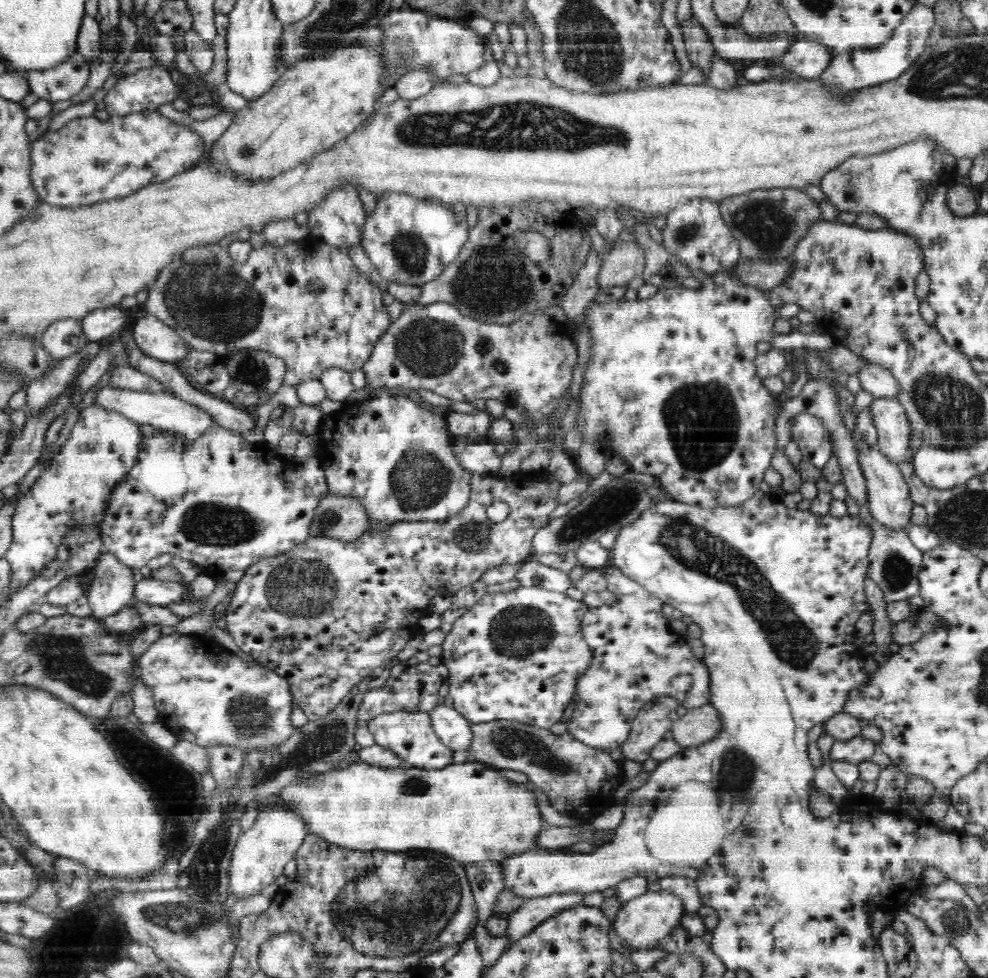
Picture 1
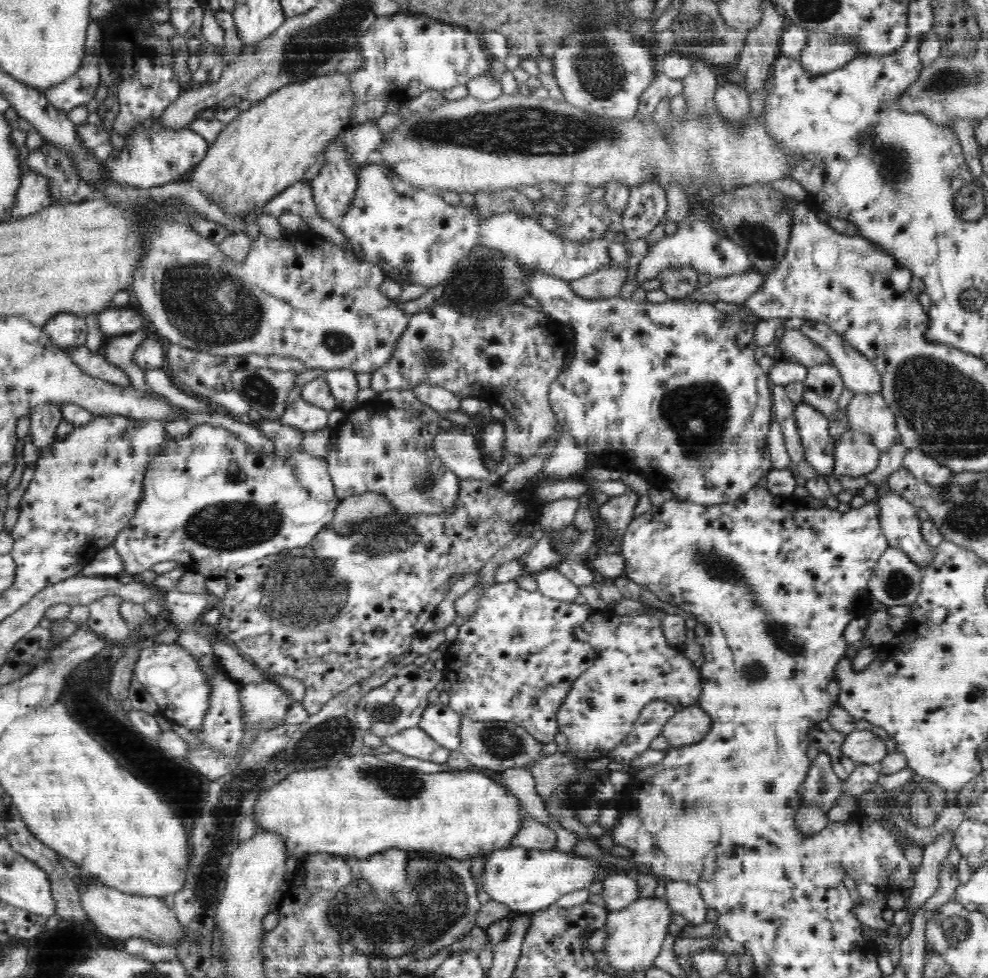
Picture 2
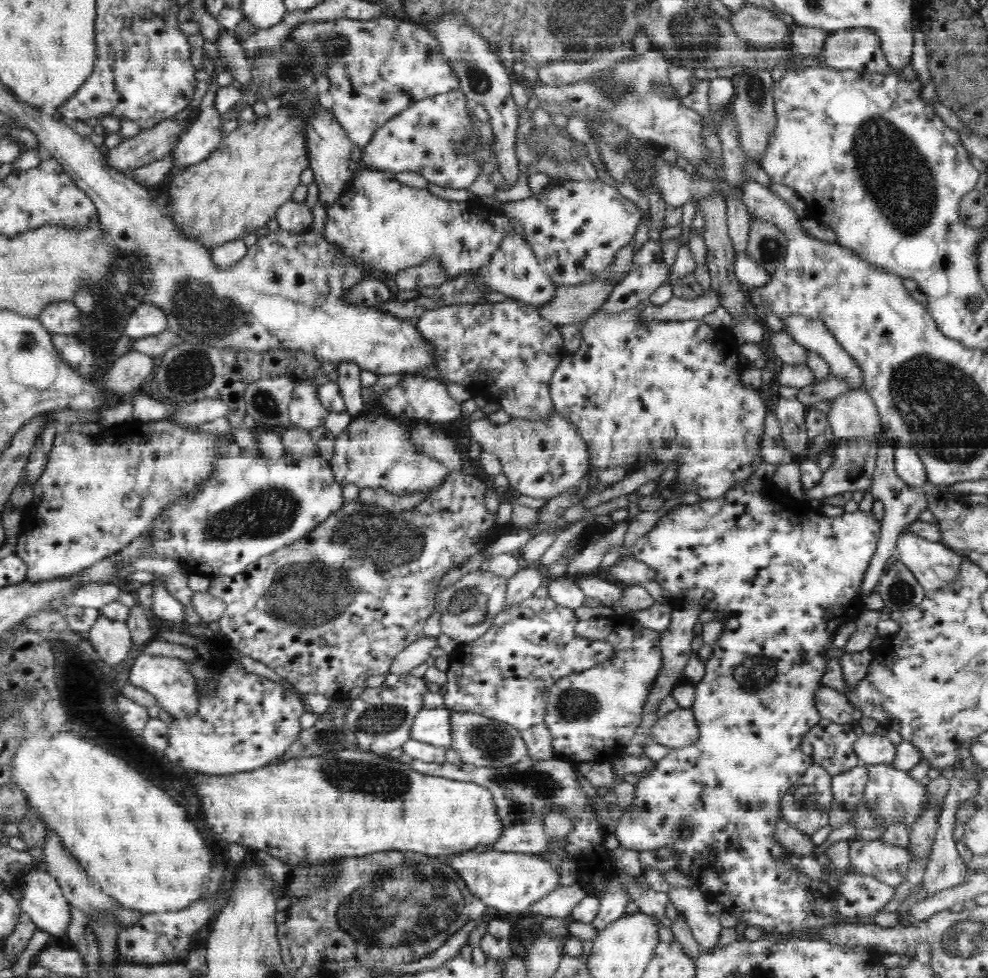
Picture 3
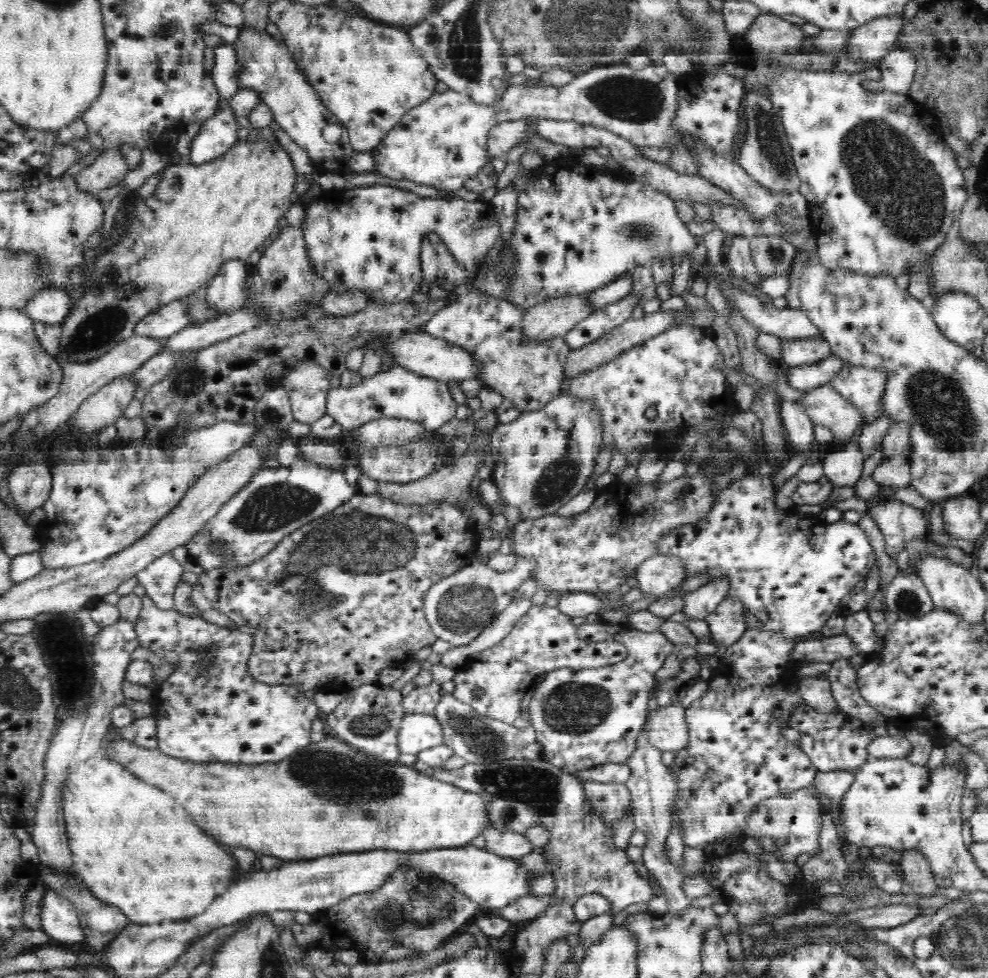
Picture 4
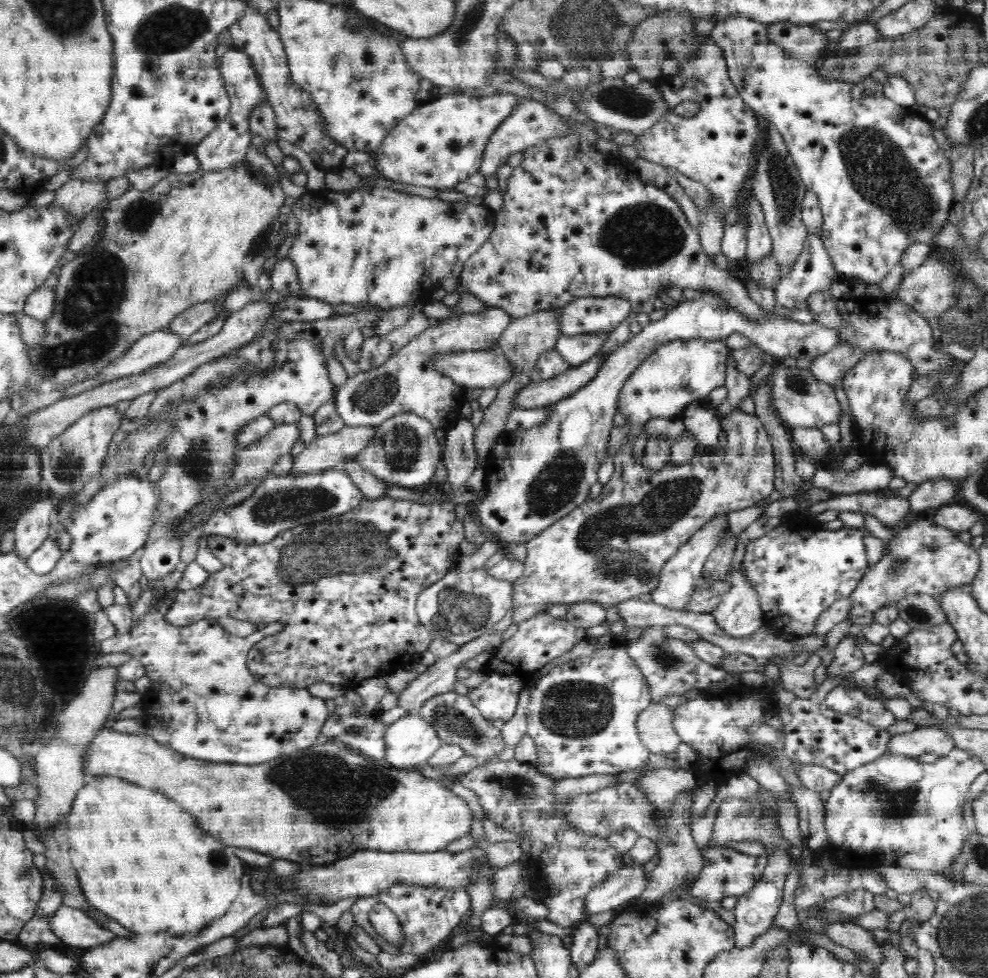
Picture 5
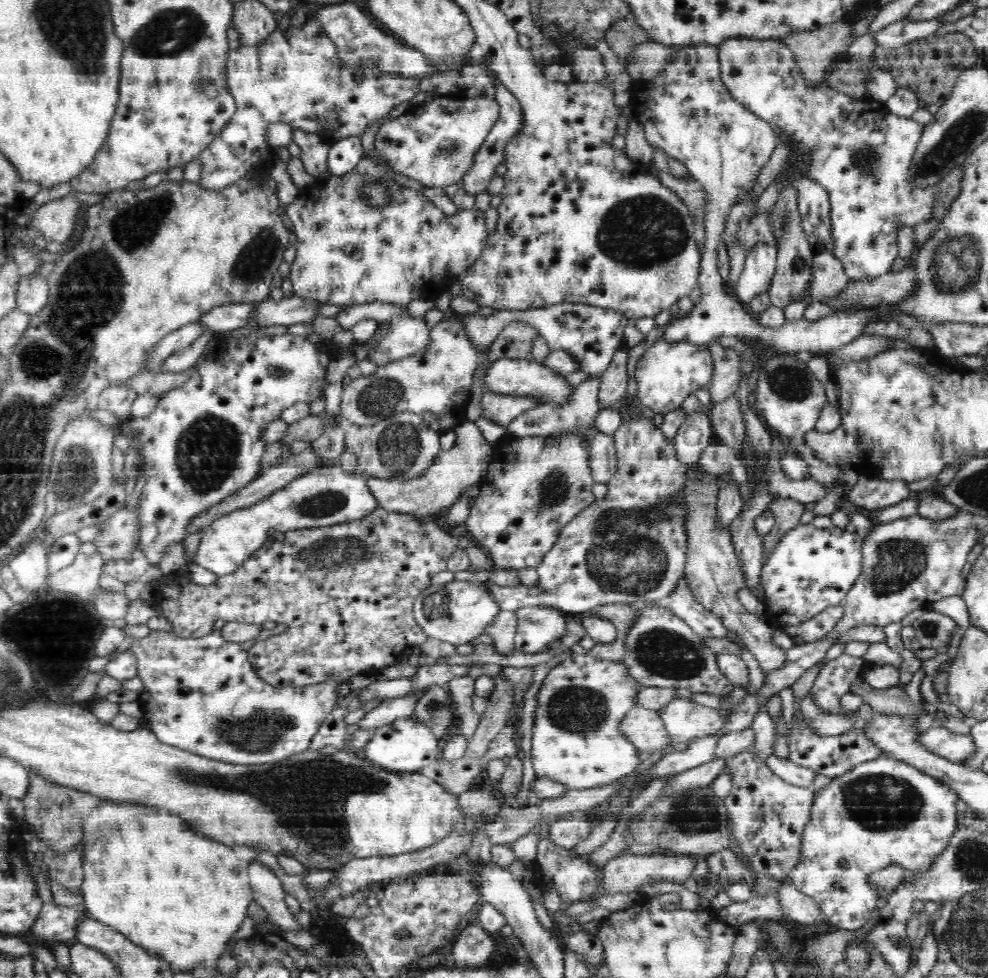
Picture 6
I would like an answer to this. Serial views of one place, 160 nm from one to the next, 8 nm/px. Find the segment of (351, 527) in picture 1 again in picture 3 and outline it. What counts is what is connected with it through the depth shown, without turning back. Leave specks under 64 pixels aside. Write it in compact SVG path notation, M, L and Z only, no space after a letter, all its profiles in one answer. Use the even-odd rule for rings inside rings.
M362 488L355 501L365 502L381 507L390 512L400 512L417 507L423 500L426 500L430 492L414 492L410 494L397 494L388 492L385 488Z

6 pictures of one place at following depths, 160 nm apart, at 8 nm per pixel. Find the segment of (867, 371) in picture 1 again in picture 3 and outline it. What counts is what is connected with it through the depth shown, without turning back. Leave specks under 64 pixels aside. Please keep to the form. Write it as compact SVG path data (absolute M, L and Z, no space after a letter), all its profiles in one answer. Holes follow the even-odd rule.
M797 315L783 321L784 332L808 352L820 355L830 366L831 374L841 377L841 380L848 380L853 388L864 384L864 375L859 371L854 358L844 350L820 320Z

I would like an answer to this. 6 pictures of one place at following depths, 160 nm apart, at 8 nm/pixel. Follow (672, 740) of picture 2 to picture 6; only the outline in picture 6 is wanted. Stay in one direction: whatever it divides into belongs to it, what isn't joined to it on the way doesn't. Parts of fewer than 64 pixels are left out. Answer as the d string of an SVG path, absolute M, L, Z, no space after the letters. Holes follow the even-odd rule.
M636 705L626 712L618 730L627 735L638 752L660 752L668 744L668 733L658 711Z

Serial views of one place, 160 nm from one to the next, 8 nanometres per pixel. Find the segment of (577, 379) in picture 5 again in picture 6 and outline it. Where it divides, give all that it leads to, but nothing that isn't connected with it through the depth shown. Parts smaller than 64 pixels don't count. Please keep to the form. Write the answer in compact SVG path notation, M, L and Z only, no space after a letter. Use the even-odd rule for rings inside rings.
M485 391L482 399L482 418L503 427L508 426L520 413L538 406L540 402L530 396L505 395Z

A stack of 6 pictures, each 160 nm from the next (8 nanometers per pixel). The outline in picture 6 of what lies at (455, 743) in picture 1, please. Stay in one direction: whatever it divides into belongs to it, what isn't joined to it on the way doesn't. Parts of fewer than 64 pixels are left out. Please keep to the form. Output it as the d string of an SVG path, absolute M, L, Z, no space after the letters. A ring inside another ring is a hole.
M399 718L377 729L376 734L363 748L361 755L374 764L398 770L398 772L416 772L426 768L440 758L441 741L422 722L414 718Z

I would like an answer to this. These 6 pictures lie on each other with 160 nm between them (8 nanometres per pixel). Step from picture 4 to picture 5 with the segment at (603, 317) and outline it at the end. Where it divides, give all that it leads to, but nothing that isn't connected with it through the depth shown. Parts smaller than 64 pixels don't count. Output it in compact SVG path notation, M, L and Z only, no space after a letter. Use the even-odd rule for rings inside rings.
M611 332L604 334L580 334L580 336L560 336L555 348L572 368L586 364L596 356L606 344Z

